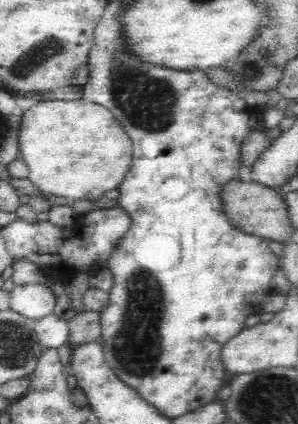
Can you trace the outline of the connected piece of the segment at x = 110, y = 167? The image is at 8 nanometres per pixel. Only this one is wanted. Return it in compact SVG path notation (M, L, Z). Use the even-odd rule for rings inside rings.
M41 98L34 106L21 112L16 129L18 158L29 168L28 180L40 192L66 197L68 200L96 199L120 182L131 161L132 139L114 118L114 114L94 102L82 99Z

